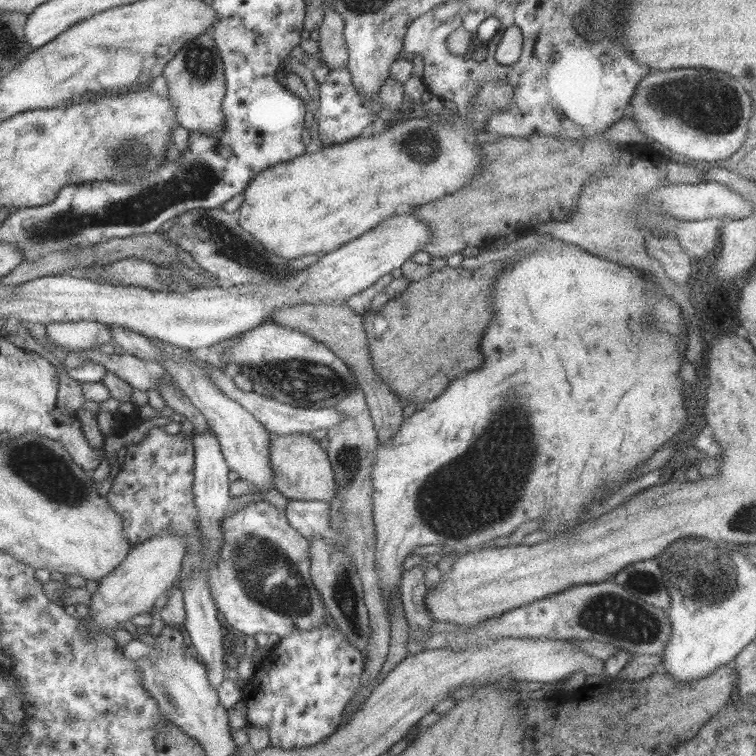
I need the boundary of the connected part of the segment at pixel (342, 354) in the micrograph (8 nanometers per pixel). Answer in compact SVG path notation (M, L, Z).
M321 302L311 304L297 304L289 307L277 307L271 311L267 319L277 325L311 336L313 340L321 342L345 363L355 375L358 388L364 395L364 402L377 433L377 444L390 443L393 433L401 426L403 407L397 394L384 384L374 371L372 361L369 360L368 337L365 336L361 316L351 310L346 304L321 305Z

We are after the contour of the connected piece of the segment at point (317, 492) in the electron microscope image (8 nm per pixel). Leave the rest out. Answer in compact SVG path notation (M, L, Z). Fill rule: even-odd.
M295 432L279 436L269 433L269 457L273 470L273 488L287 499L321 500L326 503L337 494L333 472L325 450L321 449L322 442L315 441L305 433Z

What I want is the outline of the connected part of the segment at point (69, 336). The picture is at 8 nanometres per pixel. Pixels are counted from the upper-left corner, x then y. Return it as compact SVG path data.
M95 322L50 323L47 338L67 351L97 350L103 344L112 343L110 329Z

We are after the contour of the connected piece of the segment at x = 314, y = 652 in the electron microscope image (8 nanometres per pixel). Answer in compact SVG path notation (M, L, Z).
M333 624L289 632L267 649L266 655L254 670L253 678L245 680L245 685L240 689L241 700L246 706L246 720L254 726L265 728L273 747L293 750L313 746L333 734L339 726L340 714L358 688L363 669L363 655Z

